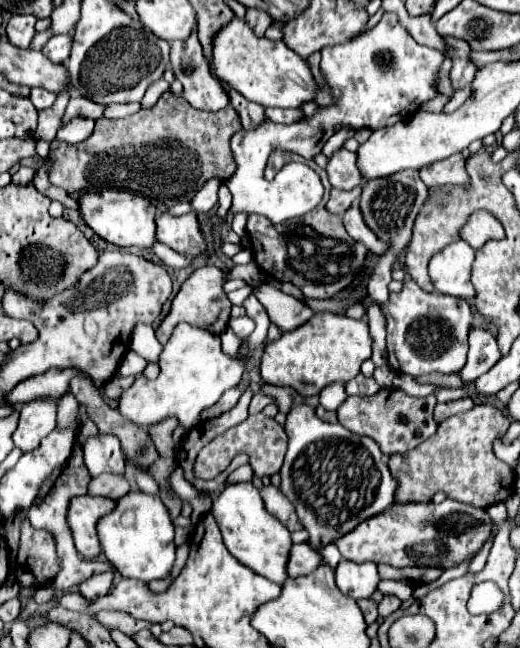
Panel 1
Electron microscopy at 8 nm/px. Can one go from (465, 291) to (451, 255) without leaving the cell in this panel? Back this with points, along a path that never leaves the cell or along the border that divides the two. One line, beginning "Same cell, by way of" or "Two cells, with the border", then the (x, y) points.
Same cell, by way of (450, 277)

